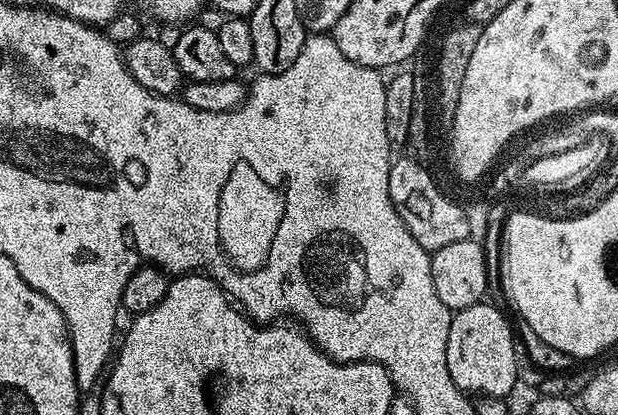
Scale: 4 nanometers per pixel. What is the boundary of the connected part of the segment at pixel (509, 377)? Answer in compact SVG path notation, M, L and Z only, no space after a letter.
M483 300L451 317L446 353L448 376L452 376L452 384L456 384L463 394L506 398L513 392L518 382L519 351L516 349L516 330L510 327L506 316L489 301Z

